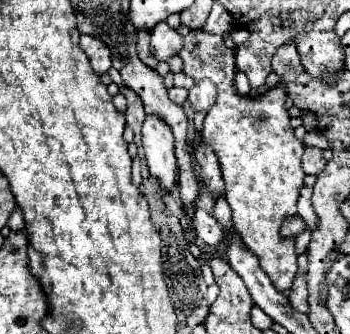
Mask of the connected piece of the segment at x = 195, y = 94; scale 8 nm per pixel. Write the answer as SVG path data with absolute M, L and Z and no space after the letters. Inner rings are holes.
M201 80L201 82L195 82L195 86L189 90L189 104L195 112L205 112L211 110L211 106L215 104L215 84L211 80Z

